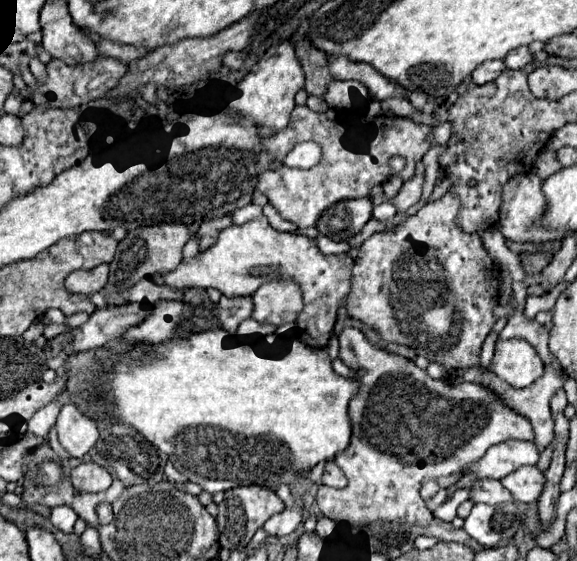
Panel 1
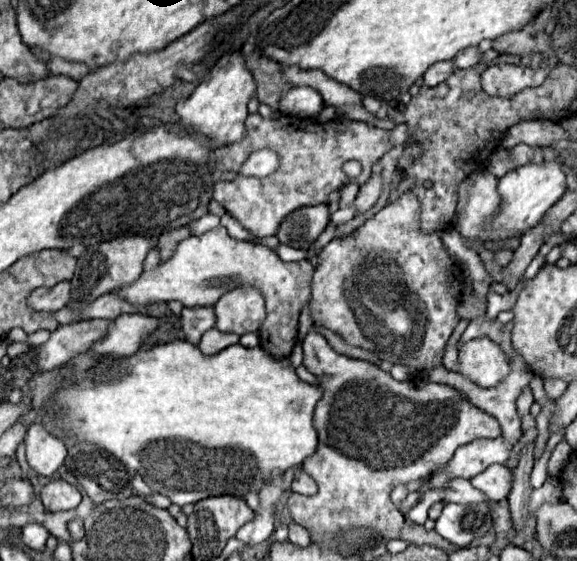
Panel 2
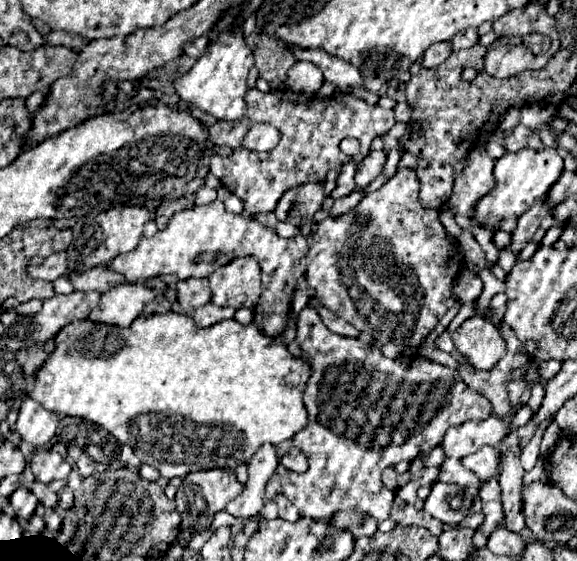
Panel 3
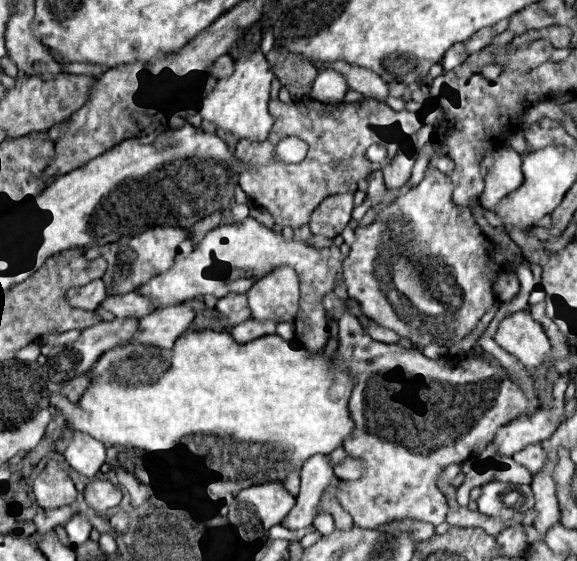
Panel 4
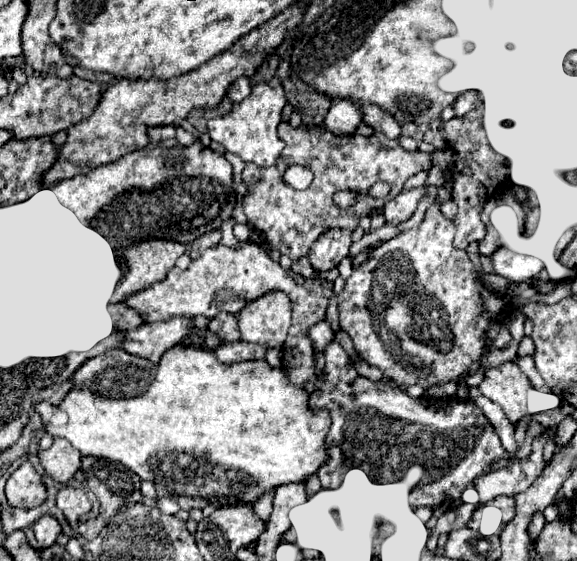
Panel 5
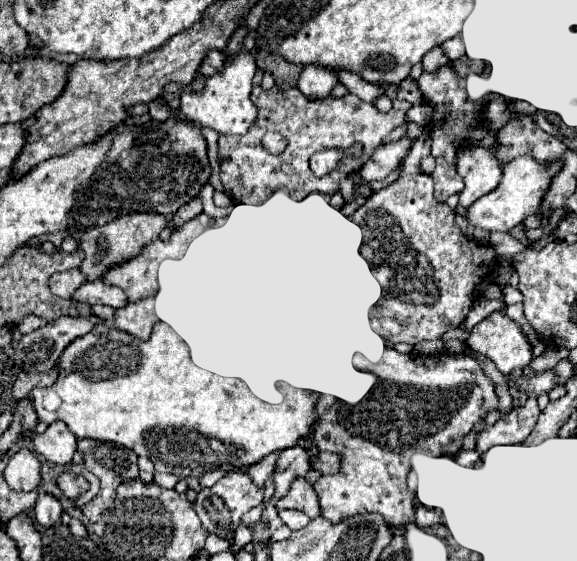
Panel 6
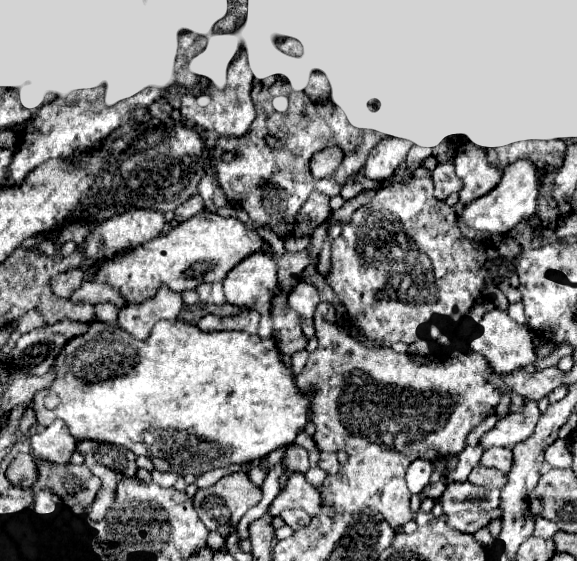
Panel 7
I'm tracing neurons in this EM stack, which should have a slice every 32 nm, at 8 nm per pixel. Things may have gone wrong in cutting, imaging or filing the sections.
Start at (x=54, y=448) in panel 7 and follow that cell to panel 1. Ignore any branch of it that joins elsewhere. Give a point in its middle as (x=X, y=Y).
(x=77, y=434)

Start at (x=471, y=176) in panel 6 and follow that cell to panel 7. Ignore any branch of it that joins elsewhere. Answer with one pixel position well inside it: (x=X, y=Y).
(x=471, y=166)

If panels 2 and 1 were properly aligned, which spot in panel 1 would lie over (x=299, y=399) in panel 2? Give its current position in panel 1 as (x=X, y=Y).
(x=333, y=392)

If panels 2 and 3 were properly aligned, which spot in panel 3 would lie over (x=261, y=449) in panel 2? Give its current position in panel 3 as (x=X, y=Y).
(x=252, y=424)

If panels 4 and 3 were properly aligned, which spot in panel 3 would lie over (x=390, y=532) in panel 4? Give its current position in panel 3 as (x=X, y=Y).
(x=334, y=526)

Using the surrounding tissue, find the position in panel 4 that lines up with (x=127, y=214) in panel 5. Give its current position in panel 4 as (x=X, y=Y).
(x=126, y=203)

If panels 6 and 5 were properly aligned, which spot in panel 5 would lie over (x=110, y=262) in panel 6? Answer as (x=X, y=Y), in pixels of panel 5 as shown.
(x=126, y=284)

